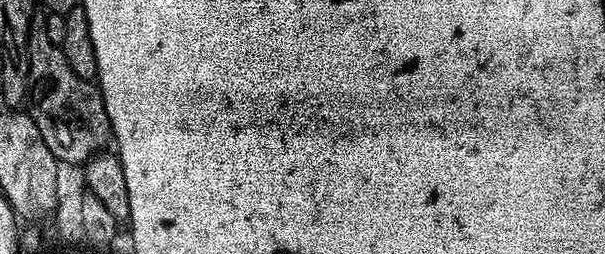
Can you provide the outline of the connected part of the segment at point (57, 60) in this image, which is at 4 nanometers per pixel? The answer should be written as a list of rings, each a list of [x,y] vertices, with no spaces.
[[[32,22],[29,41],[27,42],[27,81],[29,84],[29,113],[45,137],[45,145],[55,154],[60,164],[86,164],[104,150],[106,143],[112,142],[113,136],[109,125],[109,113],[105,113],[105,101],[98,86],[90,79],[77,77],[69,69],[62,46],[49,41],[45,33],[45,22]]]

